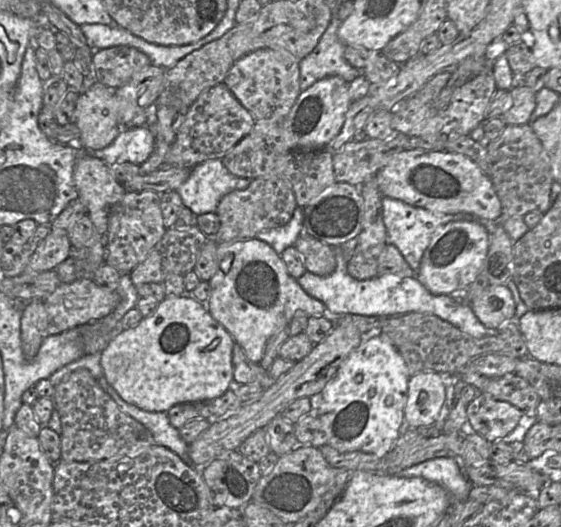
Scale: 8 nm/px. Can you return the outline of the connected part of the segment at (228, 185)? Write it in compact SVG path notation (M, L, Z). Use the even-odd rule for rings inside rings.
M221 159L207 160L194 166L191 169L189 178L177 189L183 204L196 215L205 213L215 213L220 200L228 193L234 190L244 190L250 183L251 179L241 178L233 175L223 164Z

